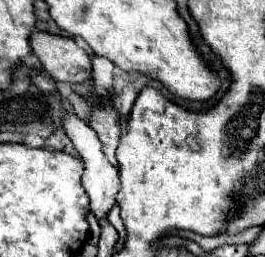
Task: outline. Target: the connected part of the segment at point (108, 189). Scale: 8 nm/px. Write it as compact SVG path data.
M71 114L71 118L67 118L67 122L63 122L63 128L69 136L69 140L73 142L81 162L85 164L85 174L83 174L83 188L89 194L89 210L97 220L105 220L109 210L115 204L115 194L119 192L119 176L115 166L105 158L103 154L103 146L99 142L99 136L95 134L95 130L91 126L87 126L83 120L79 120L75 114Z

